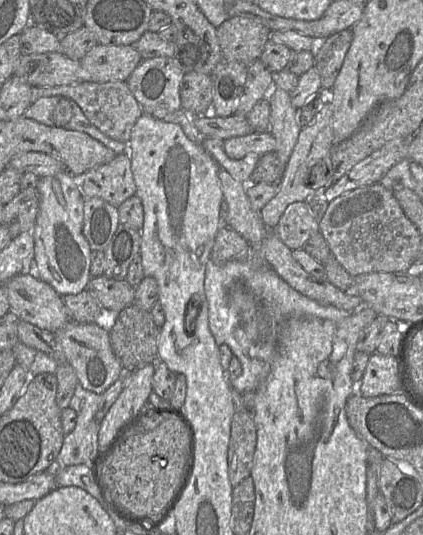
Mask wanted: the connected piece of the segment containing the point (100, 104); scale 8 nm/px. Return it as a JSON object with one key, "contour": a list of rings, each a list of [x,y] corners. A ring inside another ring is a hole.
{"contour":[[[81,81],[71,85],[33,87],[32,89],[32,102],[38,98],[50,96],[61,96],[75,101],[91,124],[108,137],[119,142],[128,142],[136,121],[143,114],[126,81],[105,83]]]}

